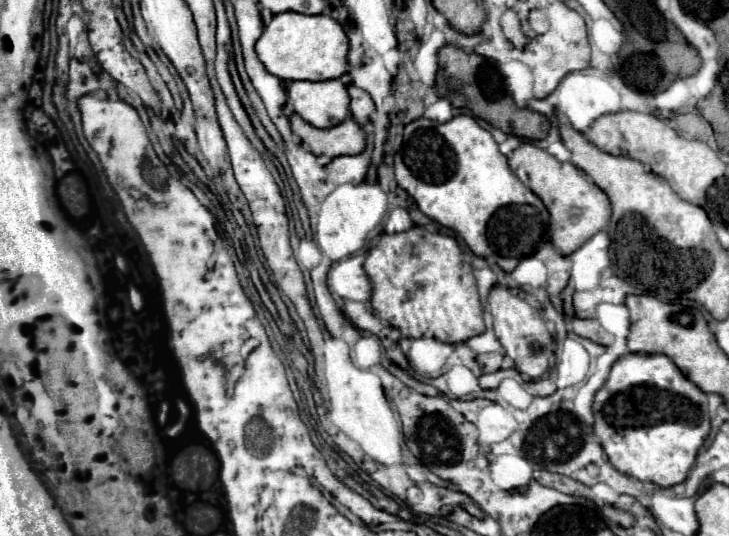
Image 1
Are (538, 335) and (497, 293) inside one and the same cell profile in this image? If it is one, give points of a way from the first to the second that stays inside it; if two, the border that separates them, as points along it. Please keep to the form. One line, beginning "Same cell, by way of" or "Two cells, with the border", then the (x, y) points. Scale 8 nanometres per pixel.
Same cell, by way of (521, 310)

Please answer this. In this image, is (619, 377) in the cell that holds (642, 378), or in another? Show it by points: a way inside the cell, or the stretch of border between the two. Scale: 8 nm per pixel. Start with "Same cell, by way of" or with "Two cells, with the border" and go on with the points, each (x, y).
Same cell, by way of (630, 377)

